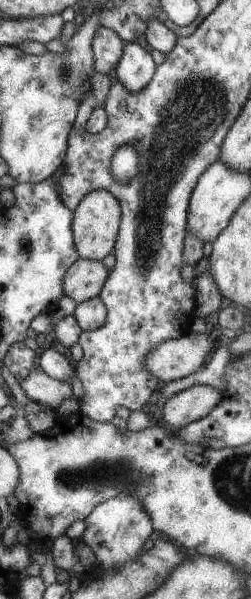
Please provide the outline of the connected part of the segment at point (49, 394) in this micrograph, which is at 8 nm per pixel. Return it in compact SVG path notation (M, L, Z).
M39 366L31 369L25 378L18 380L18 383L31 402L45 405L53 411L62 400L73 397L68 382L47 376Z

